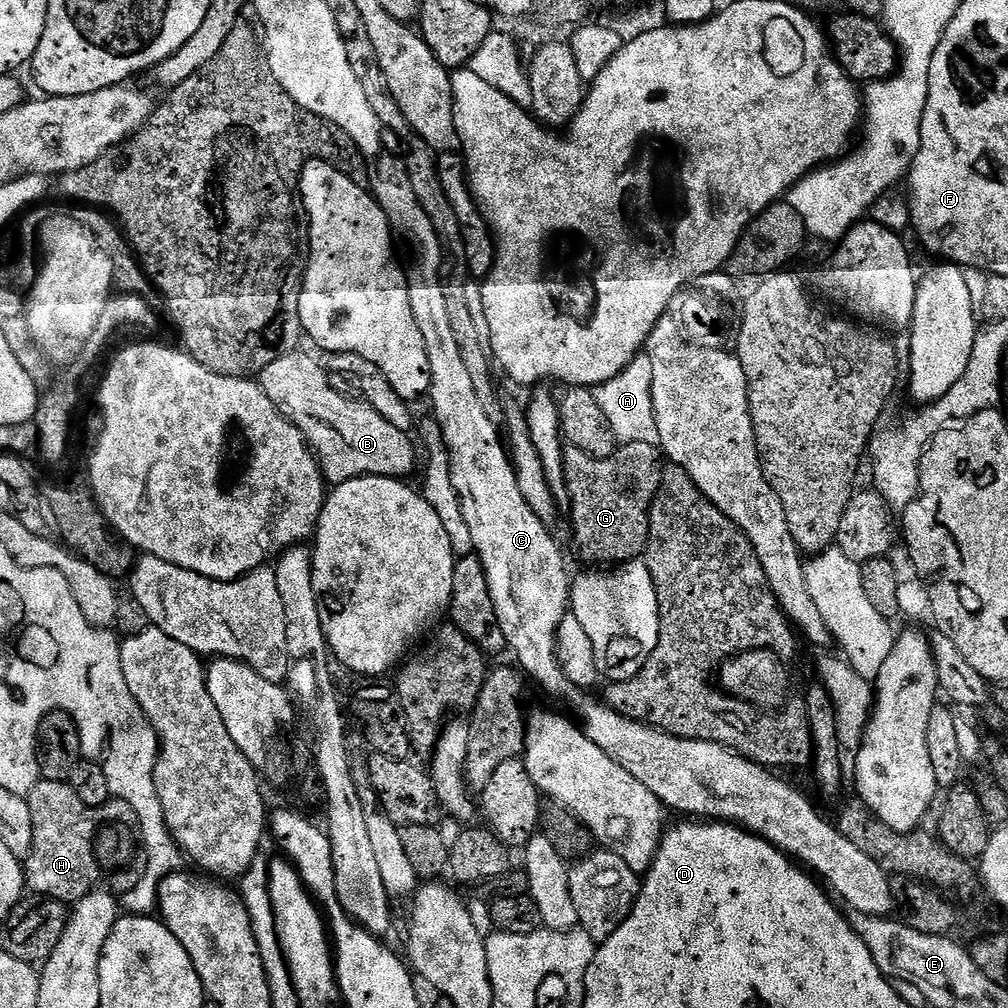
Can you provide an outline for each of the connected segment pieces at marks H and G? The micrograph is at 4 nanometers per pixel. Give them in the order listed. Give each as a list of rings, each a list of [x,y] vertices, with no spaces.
[[[38,780],[34,787],[27,794],[27,802],[30,806],[31,817],[34,825],[34,846],[31,848],[31,854],[24,861],[24,880],[25,887],[33,894],[39,897],[53,898],[65,904],[73,904],[82,899],[86,893],[95,891],[98,887],[107,886],[111,891],[123,894],[133,889],[145,876],[148,869],[149,854],[146,853],[145,842],[142,841],[142,832],[137,815],[134,814],[133,808],[121,800],[112,799],[100,808],[90,808],[78,797],[67,781],[59,780],[50,782],[49,780]]]
[[[634,442],[633,444],[620,444],[616,453],[610,458],[594,458],[587,456],[582,450],[568,446],[564,449],[564,485],[568,491],[567,507],[572,507],[572,536],[576,539],[576,548],[580,556],[588,566],[619,566],[630,560],[639,560],[645,555],[648,546],[648,515],[652,512],[652,503],[660,489],[660,483],[666,471],[665,461],[662,459],[662,452],[655,444],[646,442]]]

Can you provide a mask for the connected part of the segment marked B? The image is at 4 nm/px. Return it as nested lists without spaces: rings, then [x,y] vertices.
[[[297,350],[270,362],[270,366],[261,368],[258,373],[260,389],[274,402],[277,408],[287,420],[304,435],[304,441],[309,448],[316,453],[320,470],[329,485],[335,486],[353,480],[359,476],[394,476],[408,478],[408,475],[416,468],[416,448],[412,445],[412,436],[407,432],[398,430],[398,426],[390,426],[378,410],[374,410],[363,399],[351,400],[343,396],[334,385],[331,384],[329,373],[319,359],[307,356],[304,350]]]

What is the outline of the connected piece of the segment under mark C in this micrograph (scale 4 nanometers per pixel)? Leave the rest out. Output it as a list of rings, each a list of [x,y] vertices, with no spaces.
[[[407,174],[399,175],[373,175],[370,191],[380,209],[386,214],[393,233],[399,239],[401,236],[412,251],[408,256],[408,264],[406,260],[404,281],[406,294],[410,294],[414,326],[418,326],[419,332],[422,333],[422,346],[426,346],[426,358],[430,361],[428,396],[430,401],[432,400],[433,410],[436,411],[440,432],[444,435],[442,443],[448,450],[448,460],[452,464],[452,481],[462,506],[462,518],[466,518],[466,526],[470,526],[474,555],[480,559],[486,570],[490,598],[494,598],[494,614],[498,614],[498,626],[502,626],[502,634],[506,634],[508,652],[516,655],[515,663],[519,671],[531,683],[533,680],[542,691],[565,700],[576,711],[575,719],[590,738],[590,742],[594,742],[594,746],[598,746],[602,754],[610,754],[610,758],[614,758],[614,762],[618,762],[618,766],[626,770],[626,774],[638,778],[638,782],[642,782],[642,786],[646,786],[650,794],[654,794],[663,802],[665,809],[672,811],[673,808],[676,812],[685,812],[688,815],[685,817],[688,818],[734,824],[761,836],[781,852],[811,869],[837,897],[840,895],[855,913],[888,916],[894,908],[889,873],[884,872],[882,866],[874,862],[874,858],[862,854],[862,850],[858,850],[858,846],[854,846],[850,838],[843,836],[831,819],[827,820],[826,817],[820,816],[819,810],[802,793],[779,780],[776,777],[779,775],[775,771],[763,768],[760,764],[755,764],[754,761],[747,760],[746,757],[739,756],[720,744],[678,738],[652,728],[649,724],[632,720],[621,712],[615,712],[603,699],[595,700],[585,689],[576,688],[574,682],[566,678],[556,657],[556,631],[570,608],[570,575],[568,576],[567,570],[564,569],[564,556],[560,553],[555,538],[548,533],[549,525],[540,520],[538,514],[530,510],[526,498],[522,498],[522,490],[518,490],[516,470],[502,441],[501,429],[500,432],[496,429],[496,424],[492,421],[493,413],[485,408],[482,398],[478,398],[478,390],[474,390],[474,382],[471,381],[470,373],[466,371],[462,359],[462,348],[458,346],[458,338],[454,338],[454,324],[450,318],[453,305],[448,301],[448,296],[444,293],[444,284],[440,281],[446,249],[434,230],[434,222],[430,222],[426,210],[418,206],[418,197],[414,195],[414,186],[410,186],[410,178]]]

